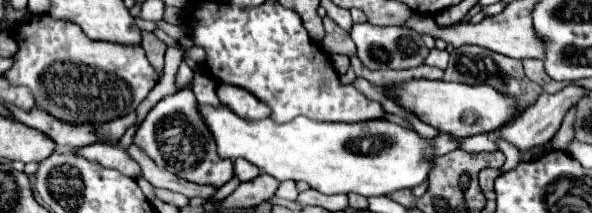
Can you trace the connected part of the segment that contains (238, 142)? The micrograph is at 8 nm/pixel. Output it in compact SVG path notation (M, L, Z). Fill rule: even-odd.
M200 105L200 113L208 129L212 129L212 135L218 143L220 157L232 159L232 161L238 157L244 157L246 161L254 163L256 167L276 177L278 181L286 181L286 179L306 181L310 187L326 195L354 191L364 197L372 197L372 195L390 195L398 189L414 189L416 185L426 181L436 159L432 139L422 137L412 127L404 127L388 119L370 119L370 121L360 121L360 123L318 123L306 117L296 117L288 123L278 125L270 119L244 121L242 117L236 117L224 105L220 105L218 109Z

